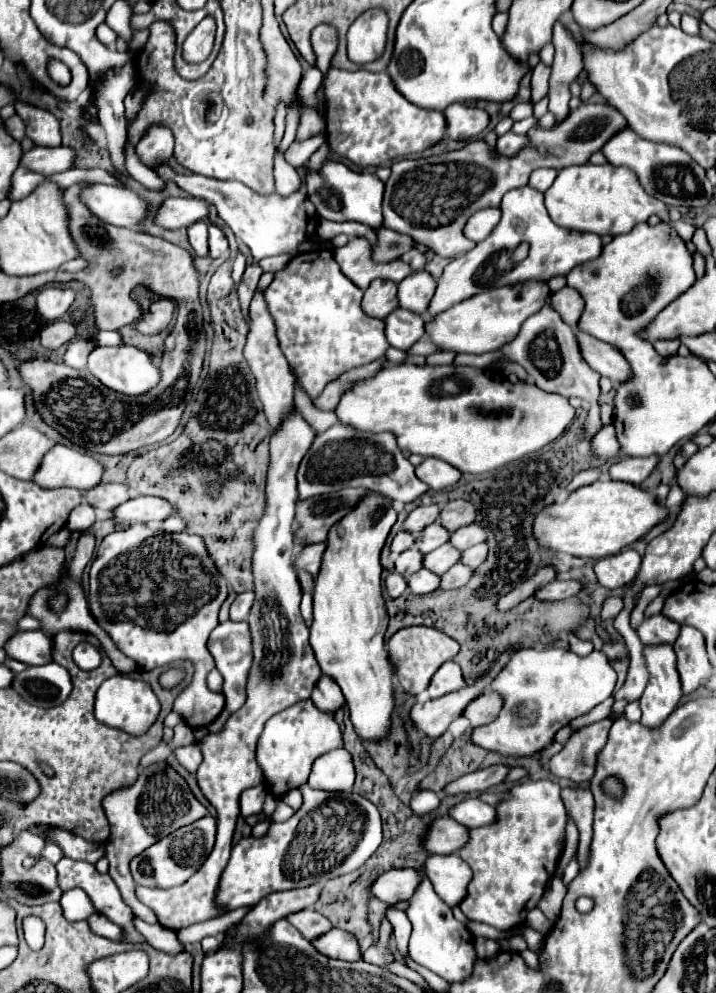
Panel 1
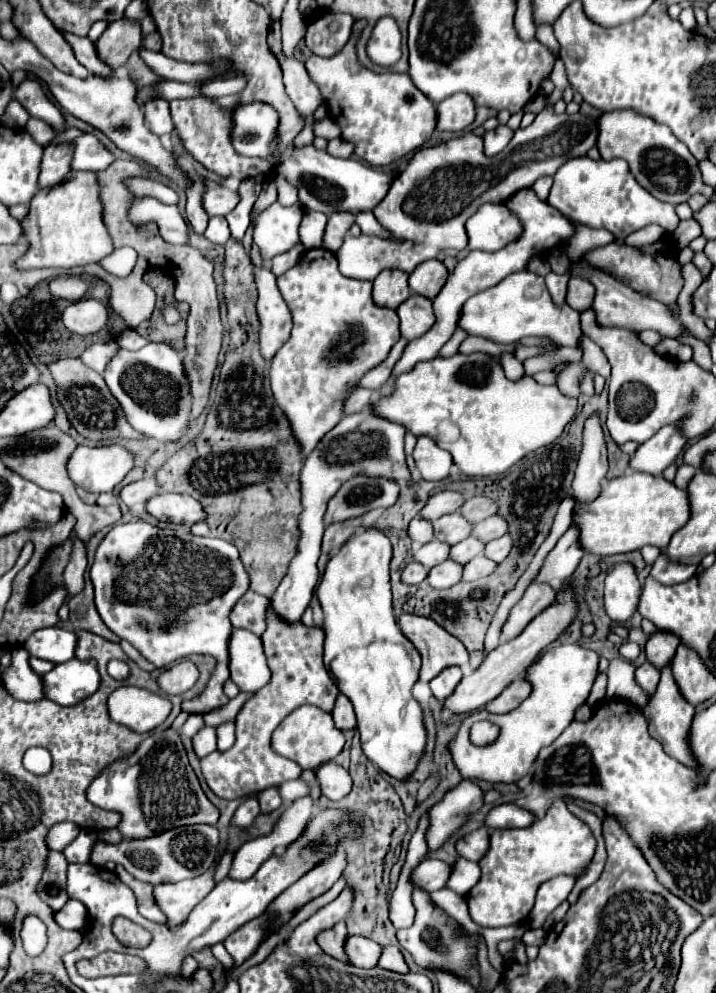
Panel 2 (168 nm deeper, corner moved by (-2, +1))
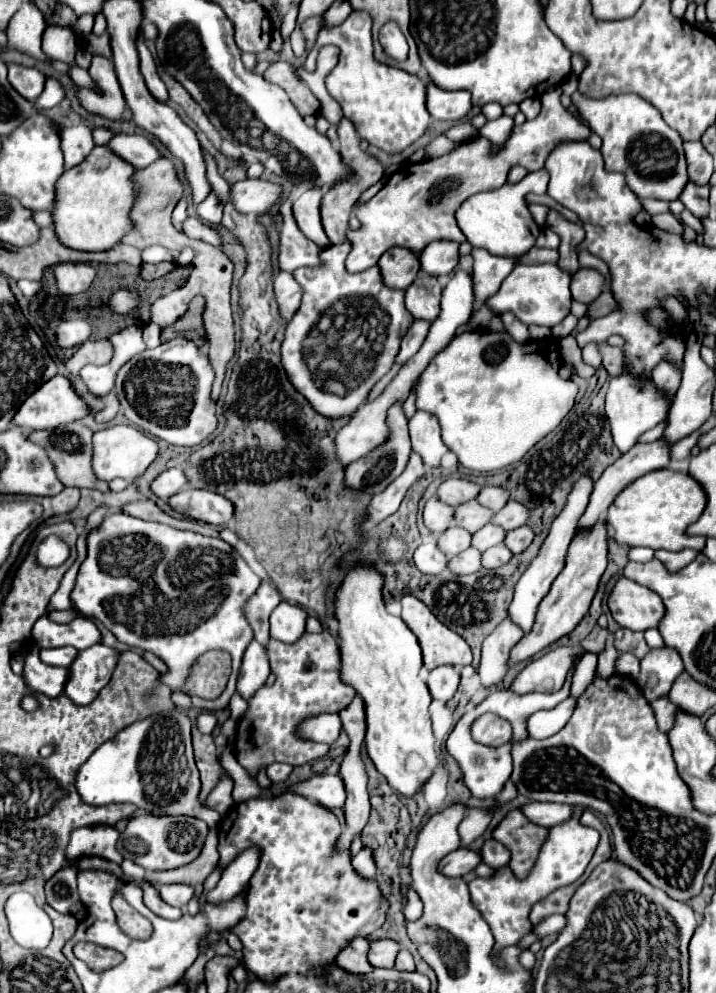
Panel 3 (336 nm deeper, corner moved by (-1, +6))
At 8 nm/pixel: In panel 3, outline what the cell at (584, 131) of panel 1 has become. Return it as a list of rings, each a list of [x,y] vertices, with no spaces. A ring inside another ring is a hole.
[[[557,85],[549,87],[541,97],[541,113],[533,121],[515,125],[509,141],[495,155],[489,153],[489,141],[485,137],[473,137],[437,159],[409,163],[395,171],[369,203],[357,205],[357,217],[361,221],[361,227],[357,231],[347,233],[351,253],[347,255],[345,269],[349,273],[365,271],[377,265],[379,257],[391,247],[405,247],[419,255],[433,241],[465,243],[467,239],[457,225],[455,211],[463,205],[467,197],[503,187],[507,183],[511,167],[515,165],[521,165],[527,171],[543,169],[547,157],[559,143],[589,139],[589,127],[583,125],[577,117],[573,117],[561,105],[559,97],[561,89]]]

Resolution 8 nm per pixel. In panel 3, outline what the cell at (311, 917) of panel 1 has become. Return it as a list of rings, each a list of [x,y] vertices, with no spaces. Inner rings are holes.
[[[353,937],[345,949],[337,953],[337,965],[353,973],[369,973],[371,965],[367,961],[369,941],[363,937]]]

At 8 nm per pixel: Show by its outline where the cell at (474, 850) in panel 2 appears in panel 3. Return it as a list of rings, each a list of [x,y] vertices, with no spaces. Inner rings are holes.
[[[487,839],[481,847],[481,859],[493,867],[493,869],[499,869],[503,865],[509,863],[509,851],[499,843],[499,841],[493,841],[493,839]]]

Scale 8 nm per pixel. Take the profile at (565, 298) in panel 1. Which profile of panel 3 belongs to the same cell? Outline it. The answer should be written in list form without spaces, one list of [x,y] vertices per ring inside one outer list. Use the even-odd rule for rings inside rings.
[[[579,269],[571,279],[571,295],[585,305],[593,303],[603,291],[603,277],[595,269]]]

